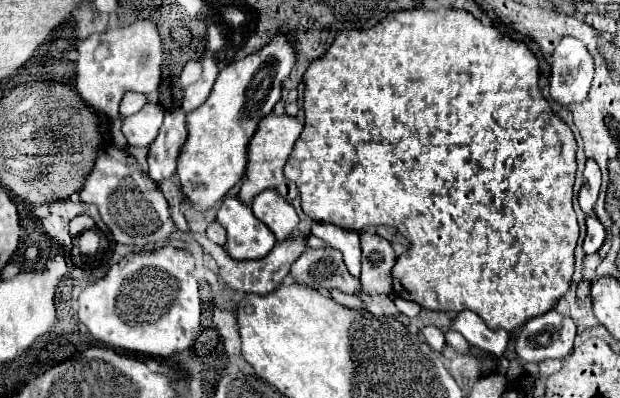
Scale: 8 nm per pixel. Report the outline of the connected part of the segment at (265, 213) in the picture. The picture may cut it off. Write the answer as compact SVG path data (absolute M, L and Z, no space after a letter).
M274 190L258 194L252 202L252 212L274 232L278 242L288 240L300 222L294 206L286 202L282 196L278 196Z

